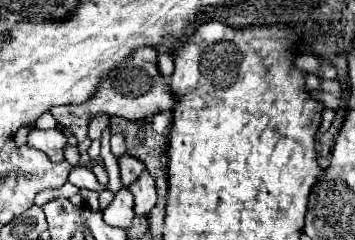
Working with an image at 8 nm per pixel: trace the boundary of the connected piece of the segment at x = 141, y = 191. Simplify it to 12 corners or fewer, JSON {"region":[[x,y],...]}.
{"region":[[144,170],[128,190],[136,214],[144,216],[156,204],[154,178]]}

